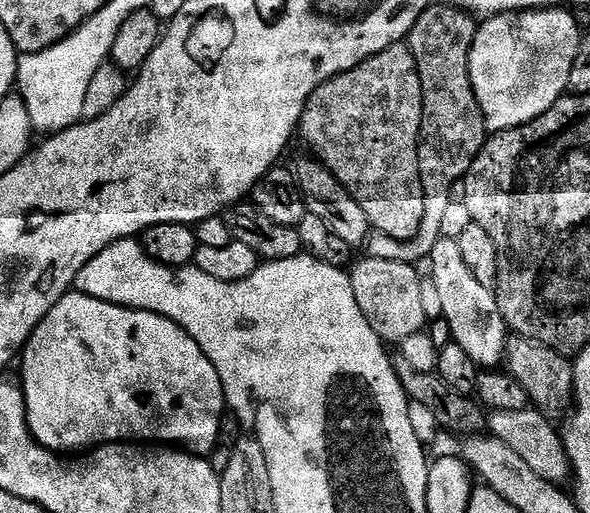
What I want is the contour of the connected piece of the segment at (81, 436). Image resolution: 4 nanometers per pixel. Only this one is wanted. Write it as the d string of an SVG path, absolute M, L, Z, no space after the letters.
M71 291L35 327L21 361L20 384L26 397L30 434L55 455L70 455L66 453L73 449L93 450L111 443L134 443L139 439L181 447L195 455L214 452L227 408L222 380L196 339L172 323L172 319Z

